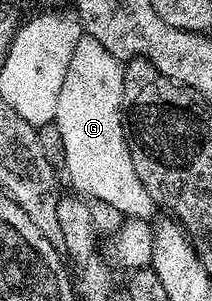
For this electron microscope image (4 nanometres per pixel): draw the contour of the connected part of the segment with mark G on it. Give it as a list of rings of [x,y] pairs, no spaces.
[[[82,36],[78,40],[78,44],[74,48],[74,56],[70,56],[70,68],[66,68],[66,80],[62,80],[62,92],[58,92],[58,108],[56,109],[55,123],[58,130],[62,134],[63,147],[65,149],[65,166],[64,170],[68,174],[68,178],[72,181],[72,186],[85,199],[105,201],[111,207],[116,208],[123,216],[129,219],[151,219],[152,210],[154,211],[154,203],[150,200],[150,196],[146,192],[146,188],[142,188],[142,180],[138,180],[138,172],[134,172],[134,160],[130,156],[130,148],[128,147],[128,139],[124,128],[124,120],[122,117],[122,107],[124,104],[124,68],[125,63],[119,58],[110,56],[110,52],[106,52],[106,48],[102,48],[102,44],[98,44],[98,40],[94,40],[90,36]]]

